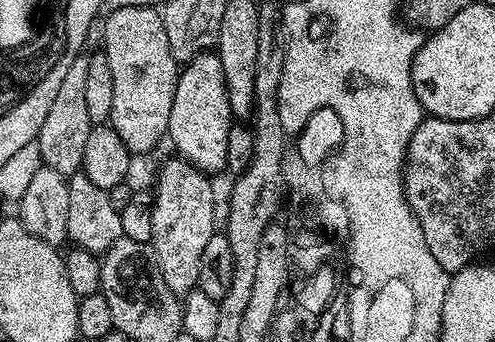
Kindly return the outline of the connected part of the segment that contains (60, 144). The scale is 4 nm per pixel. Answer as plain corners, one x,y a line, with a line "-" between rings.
85,55
72,61
36,140
42,162
68,177
80,172
87,137
92,129
85,96
88,66
89,57

